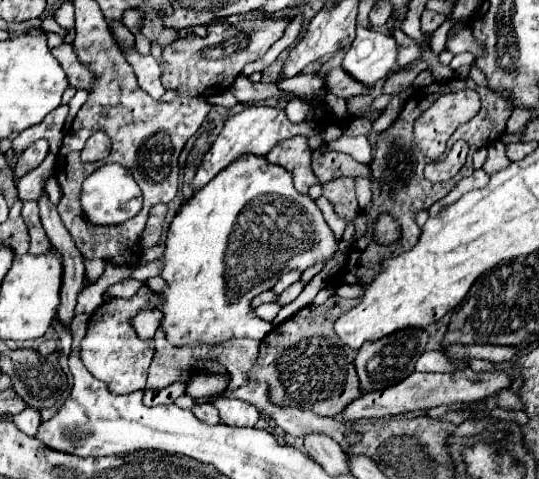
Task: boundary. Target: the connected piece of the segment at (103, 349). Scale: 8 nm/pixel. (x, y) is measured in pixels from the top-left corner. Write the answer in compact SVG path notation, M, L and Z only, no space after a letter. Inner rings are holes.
M139 288L139 292L131 300L111 298L103 302L89 318L89 328L85 338L81 340L79 358L83 366L97 378L109 384L113 394L129 394L135 390L143 390L147 382L147 370L153 358L153 340L141 340L131 328L131 318L139 310L155 310L159 304L159 296L149 288Z

